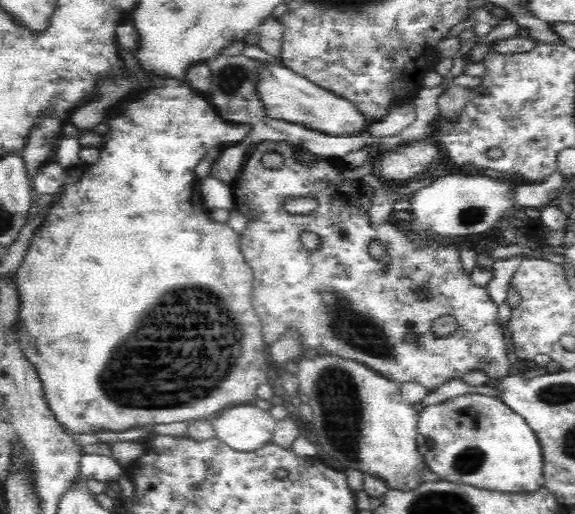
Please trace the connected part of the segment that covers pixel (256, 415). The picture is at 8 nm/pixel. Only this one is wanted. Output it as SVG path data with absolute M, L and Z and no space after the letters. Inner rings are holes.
M238 405L208 419L216 438L232 450L255 453L270 444L277 421L256 405Z

